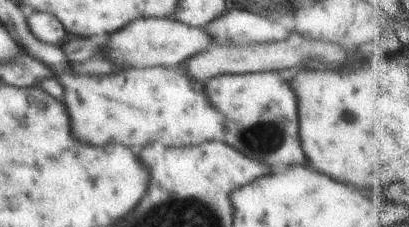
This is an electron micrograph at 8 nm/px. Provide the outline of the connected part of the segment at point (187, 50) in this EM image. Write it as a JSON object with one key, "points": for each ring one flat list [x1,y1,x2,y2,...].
{"points":[[174,16,165,18,137,19,127,24,127,28,115,32,109,40,107,50,102,48,102,54,109,56,111,64,124,69,140,69,155,67,174,67,185,62,187,58,207,50,213,43,213,38,207,34,204,27,195,28,179,22]]}

